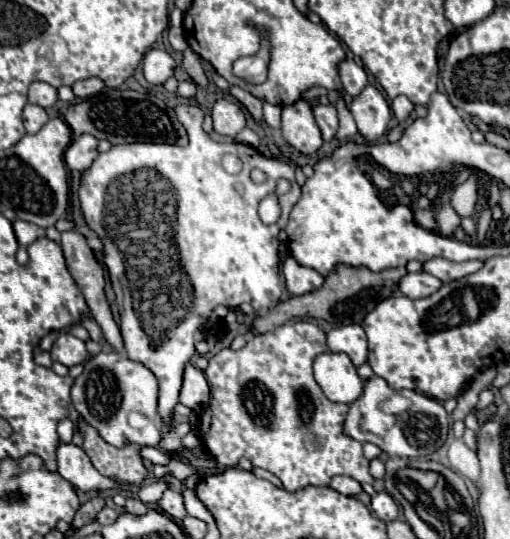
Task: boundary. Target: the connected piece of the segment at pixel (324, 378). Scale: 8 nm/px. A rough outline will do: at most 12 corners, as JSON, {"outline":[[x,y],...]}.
{"outline":[[322,353],[314,377],[334,403],[354,403],[362,379],[344,353]]}

